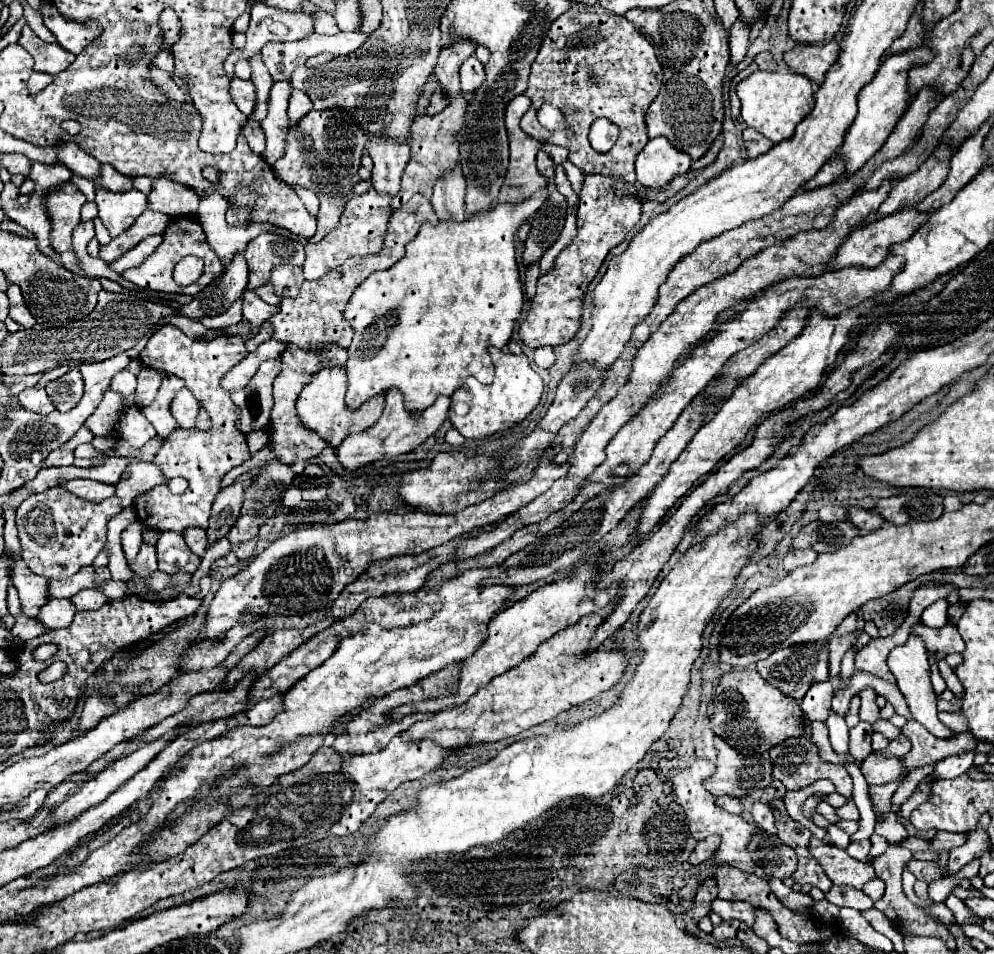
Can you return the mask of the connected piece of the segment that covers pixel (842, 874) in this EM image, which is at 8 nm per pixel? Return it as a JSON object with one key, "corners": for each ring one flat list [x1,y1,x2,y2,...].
{"corners":[[810,839,810,853,814,859,818,859,826,877,834,885,852,885,856,889,862,889,864,883,876,877,874,867,870,863,856,861,844,849,828,845,822,839]]}

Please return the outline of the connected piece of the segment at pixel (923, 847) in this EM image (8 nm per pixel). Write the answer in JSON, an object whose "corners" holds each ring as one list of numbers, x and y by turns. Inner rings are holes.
{"corners":[[908,837,906,841,901,843,901,846,908,848,912,853,915,853,928,850,930,843,918,837]]}

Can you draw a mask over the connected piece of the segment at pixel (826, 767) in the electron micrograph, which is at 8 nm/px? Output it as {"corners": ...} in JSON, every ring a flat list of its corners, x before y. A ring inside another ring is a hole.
{"corners":[[792,737,786,739,780,747,772,747,770,751,770,761,774,765,774,779,778,779,780,783,784,783,784,787,788,791,798,791,802,787,808,787,812,785,814,781,818,779,828,779,834,783,836,791,840,795,844,795,846,799,852,797,852,777,848,775,848,771,840,765,830,765,830,763,824,763,820,757,818,757,818,751,809,738,806,737]]}

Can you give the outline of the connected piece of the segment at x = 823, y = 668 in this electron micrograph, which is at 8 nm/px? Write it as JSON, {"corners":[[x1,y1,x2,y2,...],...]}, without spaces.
{"corners":[[804,643,804,645,792,645,786,649,774,651,768,659,760,661,758,673,764,681,778,687,782,693,794,699,802,699,804,693,818,681,828,679,828,659,826,659,826,645,824,643]]}

